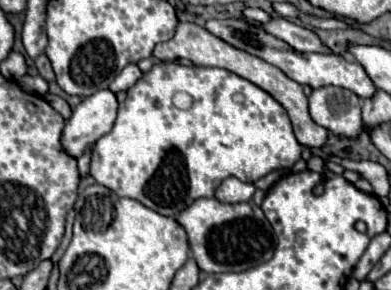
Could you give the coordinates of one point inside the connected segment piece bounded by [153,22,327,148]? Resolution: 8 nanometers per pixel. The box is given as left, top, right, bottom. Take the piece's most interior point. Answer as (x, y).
(190, 41)

